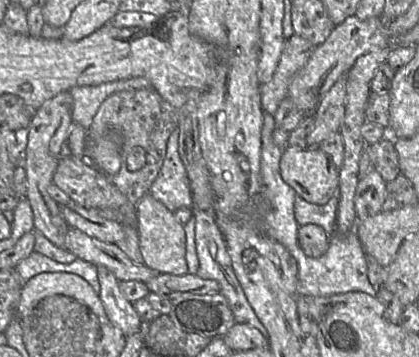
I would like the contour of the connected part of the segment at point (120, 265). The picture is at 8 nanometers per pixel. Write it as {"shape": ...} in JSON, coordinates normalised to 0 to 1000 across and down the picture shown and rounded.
{"shape":[[[177,636],[162,647],[158,697],[186,723],[253,748],[284,787],[325,784],[348,793],[379,768],[344,737],[315,731],[279,683],[215,664]]]}

